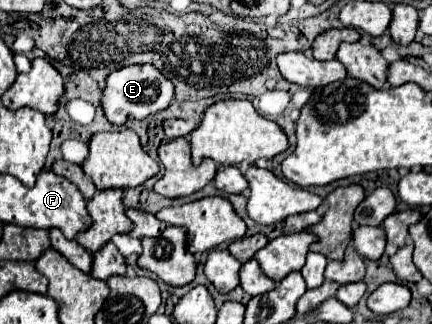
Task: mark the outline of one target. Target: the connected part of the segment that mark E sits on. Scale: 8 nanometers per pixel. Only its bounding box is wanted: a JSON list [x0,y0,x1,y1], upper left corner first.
[102,64,174,126]

